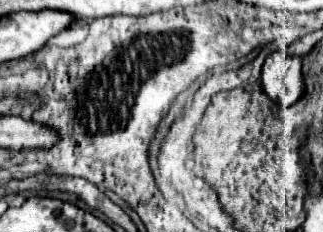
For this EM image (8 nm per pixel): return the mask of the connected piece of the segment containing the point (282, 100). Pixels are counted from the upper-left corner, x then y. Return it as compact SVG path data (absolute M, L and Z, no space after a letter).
M273 51L263 65L261 83L265 93L283 107L291 107L303 93L301 79L301 55L289 55L287 51Z

